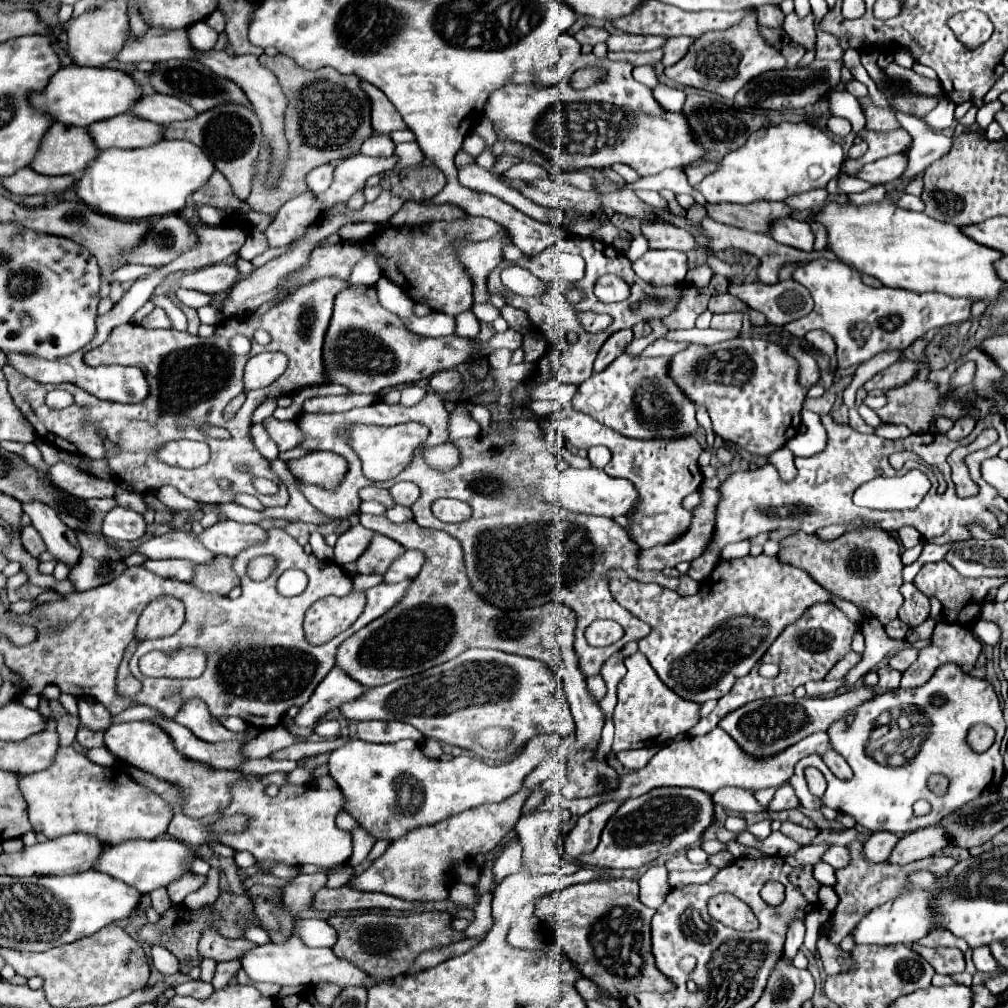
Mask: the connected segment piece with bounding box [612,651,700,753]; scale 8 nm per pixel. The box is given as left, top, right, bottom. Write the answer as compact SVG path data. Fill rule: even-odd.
M638 651L626 657L628 673L618 683L618 703L614 709L614 743L612 751L638 749L638 747L654 747L672 741L680 733L688 733L698 723L700 705L692 705L692 701L684 701L676 693L672 693L650 667L648 659Z

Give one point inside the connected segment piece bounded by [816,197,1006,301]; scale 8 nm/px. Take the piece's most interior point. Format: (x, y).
(912, 251)

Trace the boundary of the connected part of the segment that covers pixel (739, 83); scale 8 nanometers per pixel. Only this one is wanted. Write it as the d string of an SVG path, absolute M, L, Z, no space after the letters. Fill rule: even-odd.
M742 21L736 29L728 29L726 33L706 33L696 39L696 45L688 51L688 55L666 69L666 77L680 85L712 91L724 99L732 99L752 77L768 69L784 69L786 61L782 53L776 53L770 45L760 41L760 33L756 33L756 21Z

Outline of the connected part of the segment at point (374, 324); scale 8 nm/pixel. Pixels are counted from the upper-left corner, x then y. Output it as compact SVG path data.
M350 285L336 295L334 315L324 343L324 365L328 383L346 385L352 393L376 395L386 387L416 383L432 377L436 371L452 369L478 351L482 351L482 345L476 339L456 335L432 339L412 333L398 315L378 303L372 285Z

